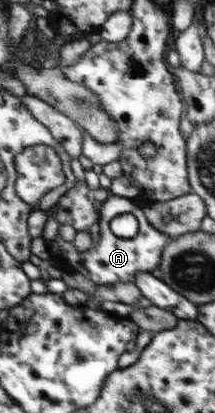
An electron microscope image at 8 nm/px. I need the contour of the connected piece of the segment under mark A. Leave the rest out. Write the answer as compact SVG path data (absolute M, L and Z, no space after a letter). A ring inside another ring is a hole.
M111 194L108 199L102 203L100 208L100 238L97 245L92 245L87 251L80 252L76 250L73 241L64 241L58 235L50 243L51 258L58 262L58 267L70 272L80 272L95 282L96 285L109 285L117 282L135 282L137 272L154 272L156 266L161 263L161 254L166 248L168 242L172 240L169 236L160 232L149 223L145 216L144 209L126 197L120 197ZM120 214L132 214L139 223L139 231L134 238L118 238L111 230L110 223L112 218Z

